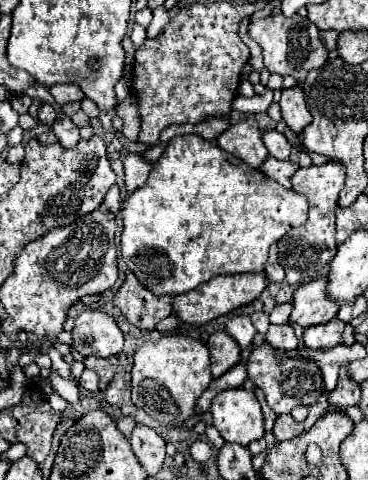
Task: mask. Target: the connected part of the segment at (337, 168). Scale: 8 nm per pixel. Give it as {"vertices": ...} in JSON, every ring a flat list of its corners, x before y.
{"vertices":[[326,162,320,166,298,168,292,176,292,190,304,194,310,202,310,214,306,224,292,228,278,242,278,260,286,272,286,282,300,286,310,280,322,278,328,274,330,260,336,256,336,218,334,210,338,206,338,194,344,188,344,166,340,162]]}

